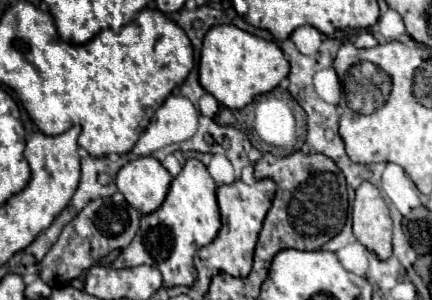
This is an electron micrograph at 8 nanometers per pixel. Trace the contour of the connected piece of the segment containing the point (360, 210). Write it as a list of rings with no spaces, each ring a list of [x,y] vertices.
[[[364,182],[356,190],[352,206],[354,236],[380,260],[392,254],[392,218],[380,190]]]

